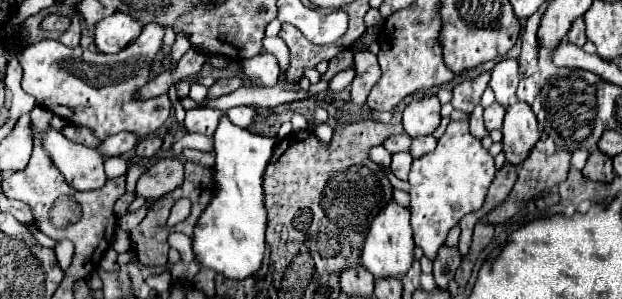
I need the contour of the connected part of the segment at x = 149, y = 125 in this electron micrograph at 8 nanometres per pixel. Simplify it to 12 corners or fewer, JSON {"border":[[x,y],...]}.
{"border":[[150,24],[118,54],[42,40],[22,90],[98,140],[156,132],[170,98],[138,98],[162,50]]}

